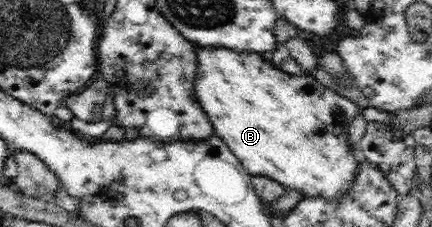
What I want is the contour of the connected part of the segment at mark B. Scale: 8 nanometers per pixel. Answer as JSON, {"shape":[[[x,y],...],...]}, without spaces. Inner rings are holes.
{"shape":[[[194,44],[194,48],[197,53],[198,63],[198,78],[196,78],[196,84],[194,84],[194,93],[196,93],[196,99],[202,106],[202,109],[206,111],[208,118],[212,121],[214,127],[214,133],[228,145],[228,148],[240,159],[244,168],[250,175],[267,176],[276,182],[279,182],[282,186],[291,187],[294,190],[299,190],[304,197],[311,196],[312,198],[325,198],[326,200],[336,200],[336,198],[342,198],[346,194],[346,190],[354,184],[356,180],[356,174],[358,174],[358,162],[360,161],[360,153],[352,150],[350,143],[348,143],[348,127],[354,120],[354,117],[358,113],[362,113],[362,117],[368,122],[381,122],[387,125],[393,125],[393,115],[388,111],[383,111],[374,107],[362,108],[355,102],[352,102],[347,96],[335,93],[331,88],[325,87],[318,79],[312,74],[304,76],[296,76],[288,74],[279,69],[271,60],[265,60],[260,53],[252,52],[240,52],[232,51],[230,48],[206,48],[205,46],[199,46]]]}

